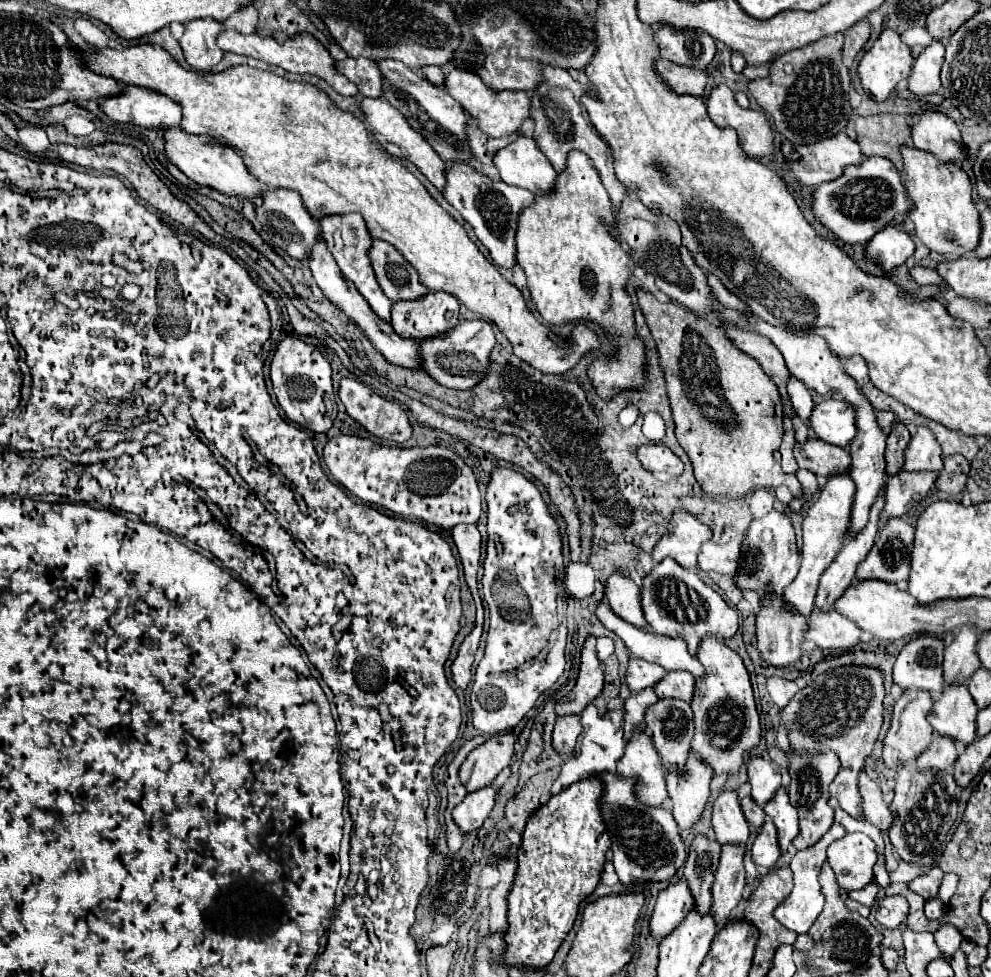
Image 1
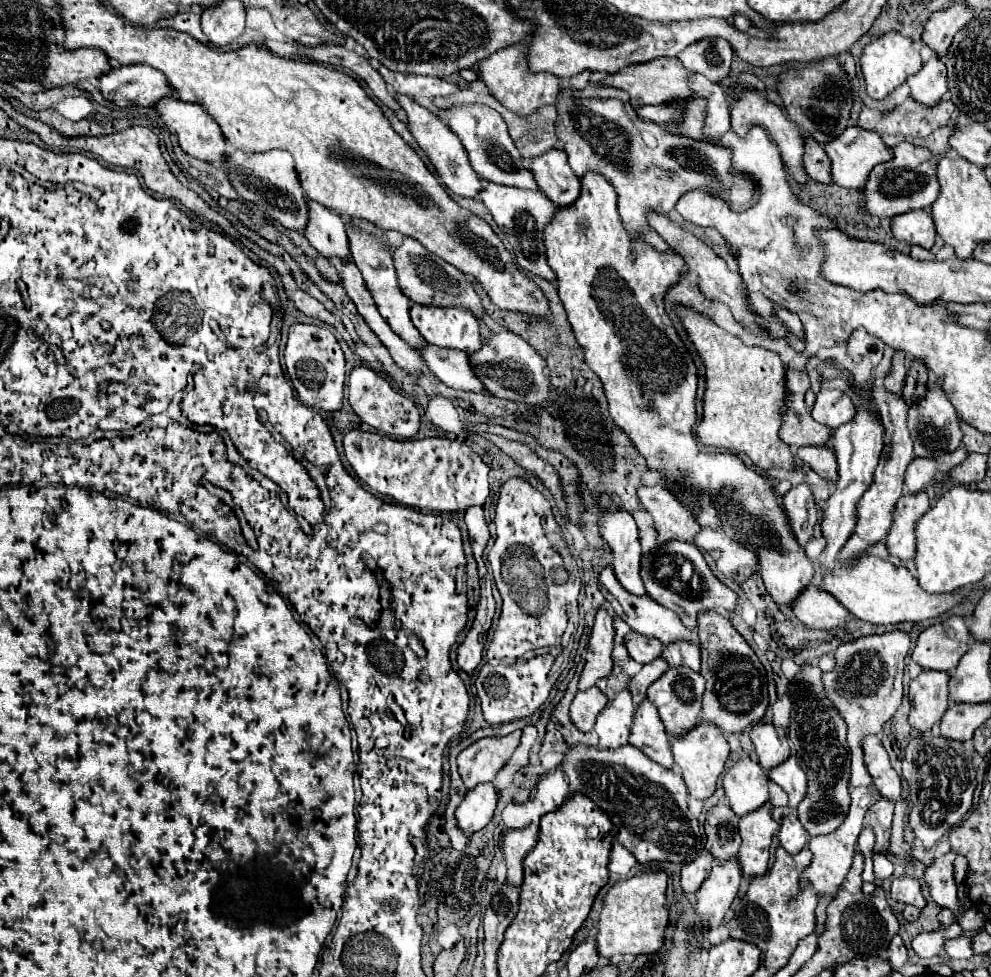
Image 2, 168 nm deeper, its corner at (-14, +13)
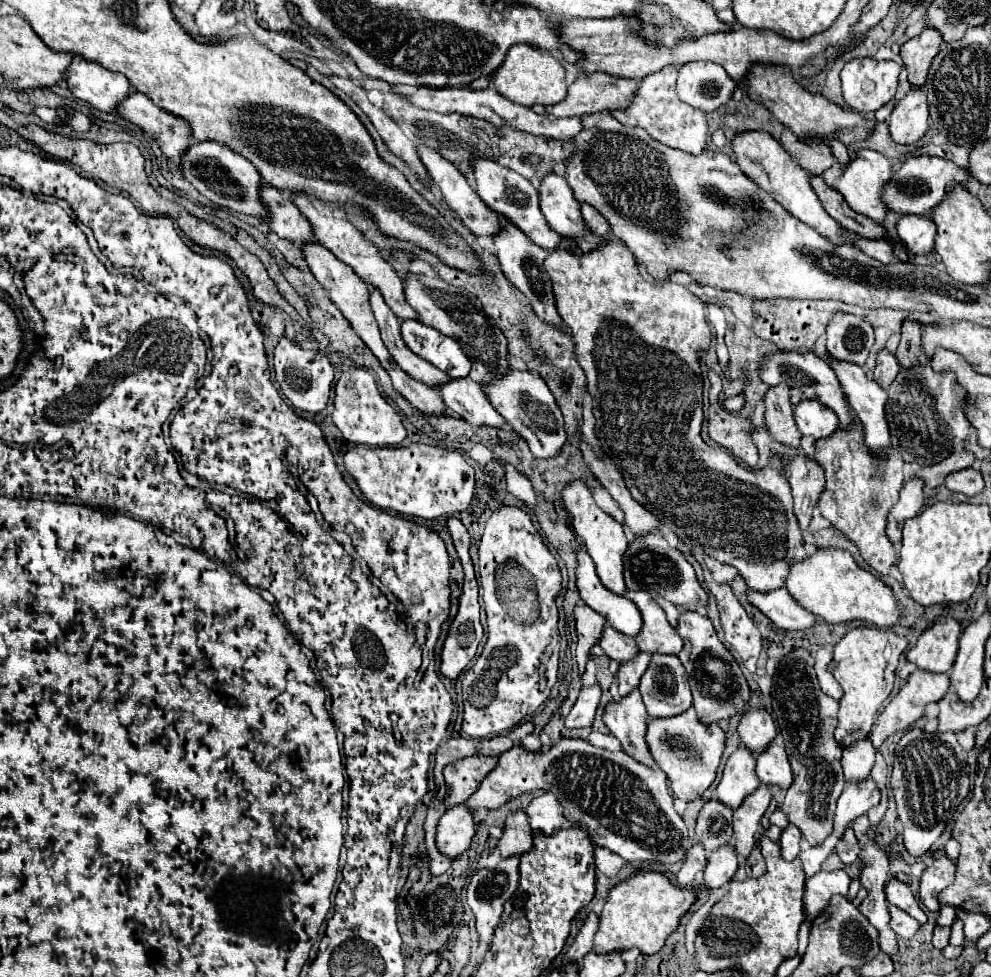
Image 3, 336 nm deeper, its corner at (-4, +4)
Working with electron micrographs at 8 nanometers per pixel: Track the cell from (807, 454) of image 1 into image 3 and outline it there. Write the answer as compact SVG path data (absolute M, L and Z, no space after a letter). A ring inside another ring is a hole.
M772 386L766 396L766 428L774 442L786 448L800 448L800 432L794 424L794 408L790 404L790 386Z

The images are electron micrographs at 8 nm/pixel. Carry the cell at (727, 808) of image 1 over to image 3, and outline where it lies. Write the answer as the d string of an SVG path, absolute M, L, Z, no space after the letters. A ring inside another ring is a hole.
M738 748L726 762L722 780L716 788L718 800L726 804L728 808L736 810L740 808L742 800L750 796L760 786L760 780L754 772L754 756L748 752L748 748Z

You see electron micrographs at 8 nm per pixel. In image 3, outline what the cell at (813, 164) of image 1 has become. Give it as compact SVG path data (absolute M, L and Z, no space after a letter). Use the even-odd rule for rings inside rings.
M868 148L864 152L860 152L858 156L854 156L850 160L850 164L844 164L844 168L842 168L842 164L834 164L832 168L828 168L824 172L824 180L828 182L828 186L838 190L846 198L846 202L850 204L850 208L854 212L864 214L864 216L872 218L874 222L884 220L884 216L888 212L884 202L880 200L880 190L882 190L884 180L890 180L890 176L892 176L890 160L886 156L882 156L880 152L868 150Z

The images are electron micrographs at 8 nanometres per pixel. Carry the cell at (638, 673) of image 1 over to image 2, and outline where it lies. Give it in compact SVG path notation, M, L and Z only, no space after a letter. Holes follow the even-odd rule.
M630 631L630 633L626 635L624 645L626 645L630 657L632 657L634 661L642 663L642 665L644 665L644 663L650 663L650 661L656 659L656 657L660 657L660 655L662 655L662 649L664 649L664 645L662 645L658 639L640 635L640 633L636 633L636 631Z

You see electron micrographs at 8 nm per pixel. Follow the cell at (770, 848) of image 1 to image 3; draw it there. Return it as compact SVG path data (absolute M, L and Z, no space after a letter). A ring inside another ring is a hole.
M790 824L788 828L782 830L782 836L780 836L780 854L782 854L782 858L786 862L790 862L790 860L794 860L798 856L800 848L802 848L802 834L800 834L800 830L796 826Z

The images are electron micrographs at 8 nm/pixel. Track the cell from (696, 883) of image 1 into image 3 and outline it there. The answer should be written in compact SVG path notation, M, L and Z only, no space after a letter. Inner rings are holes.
M710 800L698 814L696 840L706 848L706 852L732 844L730 824L732 824L732 810L720 804L720 800Z

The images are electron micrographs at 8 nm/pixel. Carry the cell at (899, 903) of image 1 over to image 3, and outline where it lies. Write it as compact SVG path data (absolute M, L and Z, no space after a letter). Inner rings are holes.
M890 878L890 880L886 882L884 892L886 892L886 900L888 900L890 904L894 904L894 906L898 906L900 910L908 912L908 914L910 914L912 918L916 918L920 924L926 922L926 914L924 914L922 908L916 904L914 894L912 894L912 890L908 888L906 882L900 882L900 880L896 880L896 878Z

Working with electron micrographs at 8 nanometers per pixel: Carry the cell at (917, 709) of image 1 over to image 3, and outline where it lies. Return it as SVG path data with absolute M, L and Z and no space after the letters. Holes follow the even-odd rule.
M916 670L910 674L910 678L906 680L906 684L900 688L900 692L892 698L892 702L886 706L886 710L876 718L874 722L874 728L870 732L870 740L874 744L874 748L880 748L880 744L900 732L900 730L908 730L914 726L914 722L918 722L922 716L924 716L924 710L928 704L932 702L940 702L944 698L944 694L948 692L950 688L950 680L946 674L932 674L932 672L924 672L924 670Z

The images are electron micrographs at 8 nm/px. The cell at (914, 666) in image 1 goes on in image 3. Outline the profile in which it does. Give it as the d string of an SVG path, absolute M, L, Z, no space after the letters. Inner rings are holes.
M950 616L940 618L922 632L916 646L908 650L906 660L914 662L920 670L944 674L954 664L960 634L962 634L960 622L956 622Z

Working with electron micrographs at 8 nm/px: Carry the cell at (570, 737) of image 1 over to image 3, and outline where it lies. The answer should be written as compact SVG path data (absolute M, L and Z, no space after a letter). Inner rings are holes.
M598 684L594 686L584 686L580 690L580 696L576 704L572 706L570 714L566 716L566 728L590 728L596 716L600 704L600 688Z

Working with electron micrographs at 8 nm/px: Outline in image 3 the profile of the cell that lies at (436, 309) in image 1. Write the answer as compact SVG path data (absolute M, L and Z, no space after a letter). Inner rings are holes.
M418 320L402 322L402 340L414 354L428 360L448 376L452 378L468 376L470 360L462 352L462 346L458 344L458 340L440 334L438 330Z

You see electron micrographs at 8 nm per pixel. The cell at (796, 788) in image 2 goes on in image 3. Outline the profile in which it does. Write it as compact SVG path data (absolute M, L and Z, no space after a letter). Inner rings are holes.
M772 742L760 756L756 756L756 776L766 786L780 786L782 790L788 790L792 784L792 770L786 750Z

